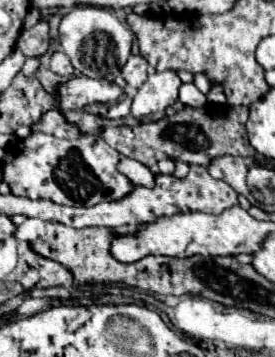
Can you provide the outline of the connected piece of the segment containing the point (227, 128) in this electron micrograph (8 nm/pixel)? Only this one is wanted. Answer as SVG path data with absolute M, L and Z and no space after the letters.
M211 104L205 108L191 108L185 106L181 112L173 116L163 116L157 122L139 124L139 126L109 126L103 130L103 138L109 146L113 146L117 152L127 154L127 146L141 148L145 152L143 158L137 158L139 162L151 166L157 160L173 158L187 164L199 164L207 166L213 158L231 154L235 157L254 157L257 152L249 144L245 124L249 115L247 106L229 106L229 104Z

